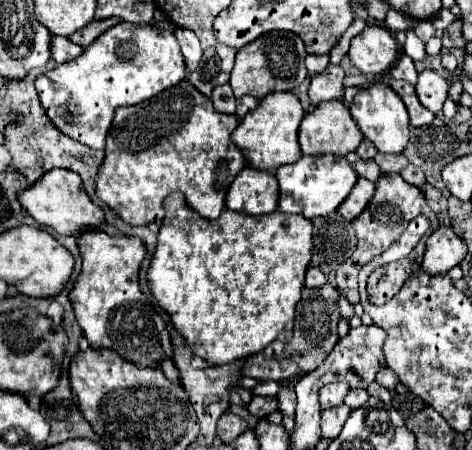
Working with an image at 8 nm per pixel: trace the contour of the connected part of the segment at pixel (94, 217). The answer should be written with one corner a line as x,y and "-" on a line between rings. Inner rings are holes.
54,168
48,174
44,174
38,182
34,182
30,188
22,190
18,194
18,200
22,208
28,210
28,214
42,226
54,228
62,236
76,236
80,238
84,232
100,230
106,224
104,212
100,206
96,206
82,184
82,178
70,170

